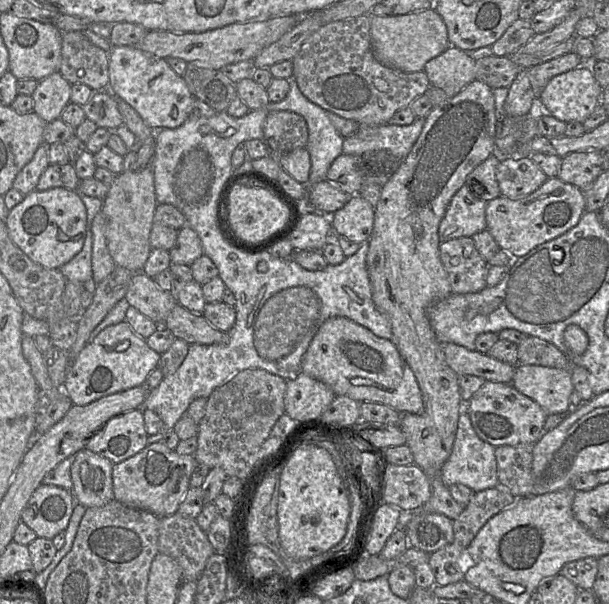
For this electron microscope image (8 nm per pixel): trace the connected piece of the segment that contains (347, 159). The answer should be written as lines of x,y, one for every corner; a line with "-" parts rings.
385,150
367,151
360,155
341,154
329,167
326,181
349,195
357,195
365,185
384,186
398,169
400,163
400,159

